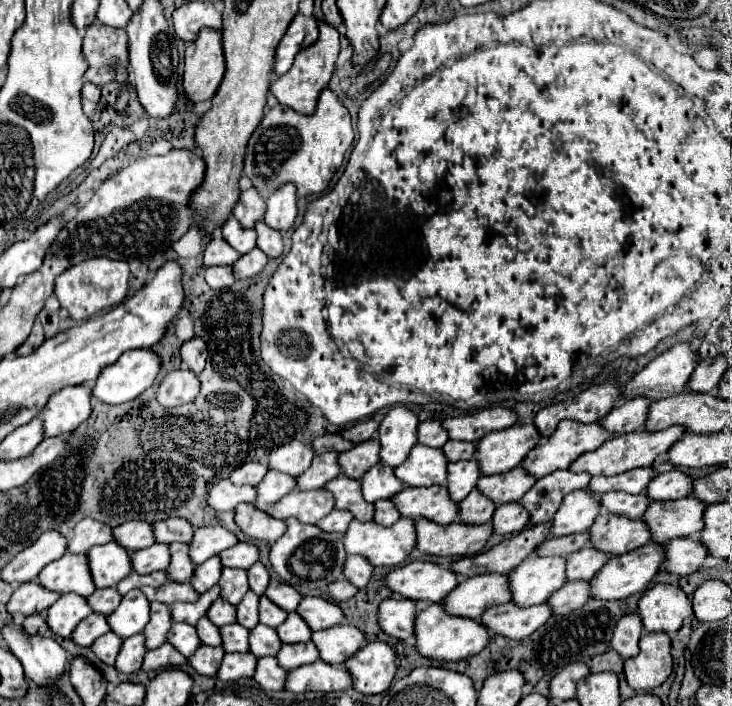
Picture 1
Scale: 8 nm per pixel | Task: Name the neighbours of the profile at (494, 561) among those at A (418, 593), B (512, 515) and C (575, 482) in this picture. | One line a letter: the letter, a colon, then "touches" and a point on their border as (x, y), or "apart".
A: touches (454, 572)
B: touches (519, 531)
C: touches (539, 523)

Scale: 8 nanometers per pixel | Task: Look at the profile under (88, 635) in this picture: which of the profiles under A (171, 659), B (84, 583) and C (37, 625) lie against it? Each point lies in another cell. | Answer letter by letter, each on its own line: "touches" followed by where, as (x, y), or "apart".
A: apart
B: apart
C: apart

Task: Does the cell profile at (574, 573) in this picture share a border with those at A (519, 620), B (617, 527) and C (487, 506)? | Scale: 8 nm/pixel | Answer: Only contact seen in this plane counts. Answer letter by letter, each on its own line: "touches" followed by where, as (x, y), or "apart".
A: apart
B: touches (599, 550)
C: apart

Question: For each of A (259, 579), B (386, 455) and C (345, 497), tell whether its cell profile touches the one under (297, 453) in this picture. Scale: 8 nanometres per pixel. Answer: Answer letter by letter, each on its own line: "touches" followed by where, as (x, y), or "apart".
A: apart
B: apart
C: apart

